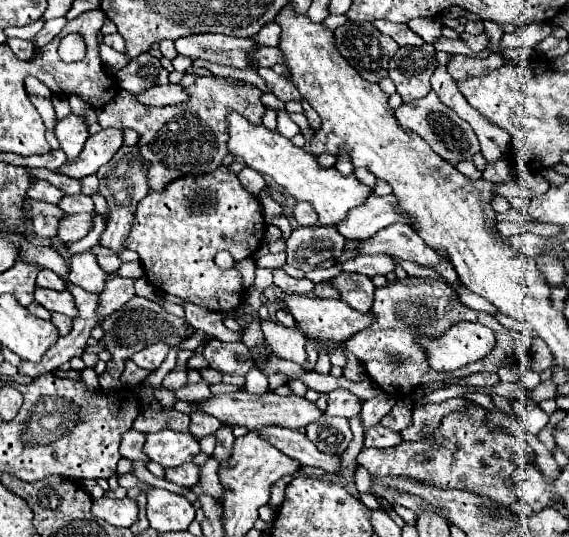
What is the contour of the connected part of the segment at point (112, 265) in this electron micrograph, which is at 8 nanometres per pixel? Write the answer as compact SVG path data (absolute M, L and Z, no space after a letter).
M95 245L95 247L93 247L93 253L97 253L97 259L99 259L103 271L107 271L107 273L115 273L115 271L121 267L121 259L119 259L115 253L107 253L105 247Z

